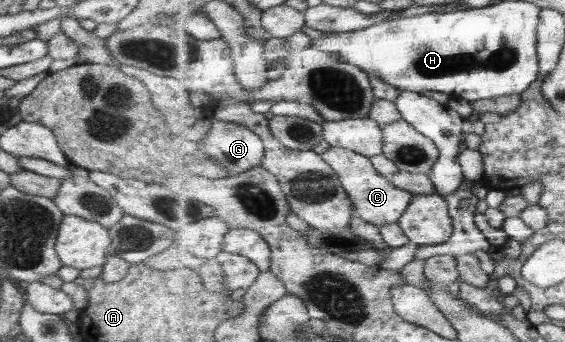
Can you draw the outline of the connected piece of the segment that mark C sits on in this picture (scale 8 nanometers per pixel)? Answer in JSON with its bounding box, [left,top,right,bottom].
[322,146,415,227]

